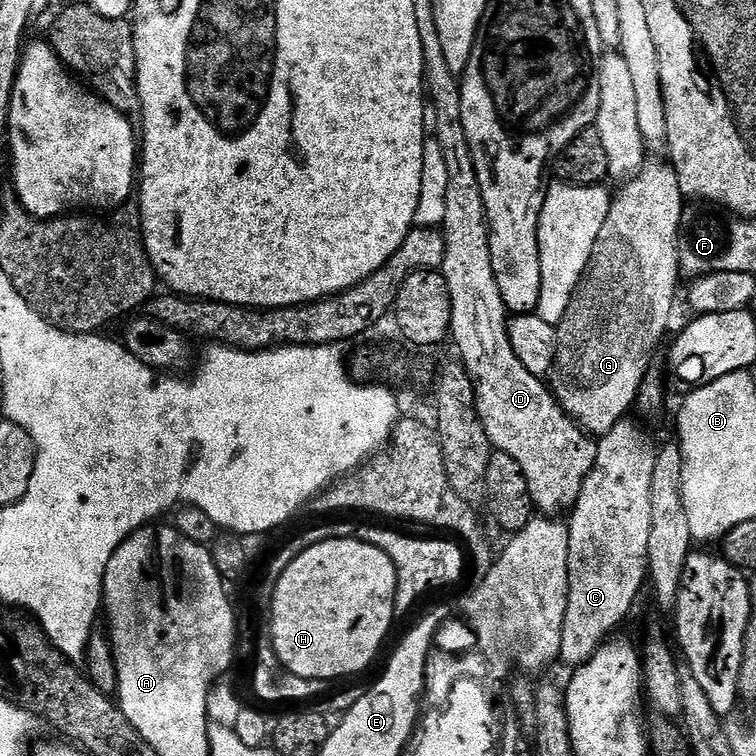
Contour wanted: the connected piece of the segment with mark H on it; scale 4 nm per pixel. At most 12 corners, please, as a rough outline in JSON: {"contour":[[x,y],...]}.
{"contour":[[361,540],[298,554],[272,592],[273,648],[335,682],[397,619],[390,554]]}

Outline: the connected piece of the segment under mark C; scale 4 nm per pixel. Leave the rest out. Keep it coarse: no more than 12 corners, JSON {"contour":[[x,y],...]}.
{"contour":[[599,437],[570,509],[559,659],[584,664],[648,575],[657,445]]}

